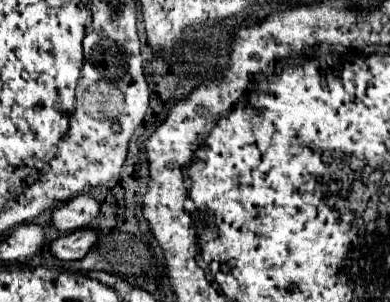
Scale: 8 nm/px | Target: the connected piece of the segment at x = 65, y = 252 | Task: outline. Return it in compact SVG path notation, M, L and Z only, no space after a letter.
M83 228L49 242L49 250L59 260L81 260L95 244L95 240L97 240L97 232Z

